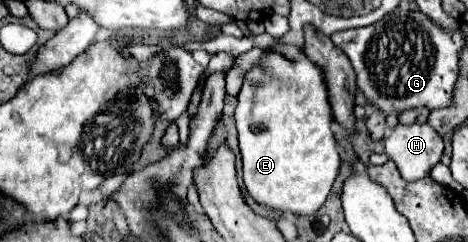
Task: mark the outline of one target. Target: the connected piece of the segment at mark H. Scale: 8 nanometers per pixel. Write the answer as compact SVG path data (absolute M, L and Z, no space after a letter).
M426 123L424 125L396 125L390 131L390 135L384 139L384 147L386 147L386 155L396 163L404 181L418 181L428 177L444 151L442 137Z

